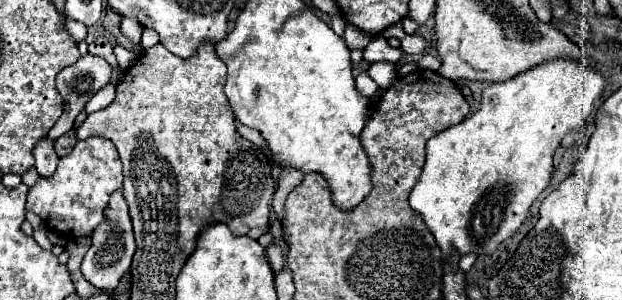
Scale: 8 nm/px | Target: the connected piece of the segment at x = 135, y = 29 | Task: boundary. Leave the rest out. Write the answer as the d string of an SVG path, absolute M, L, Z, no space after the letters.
M122 19L122 25L120 25L120 31L122 35L126 35L134 45L140 45L140 39L142 39L142 25L132 19Z

